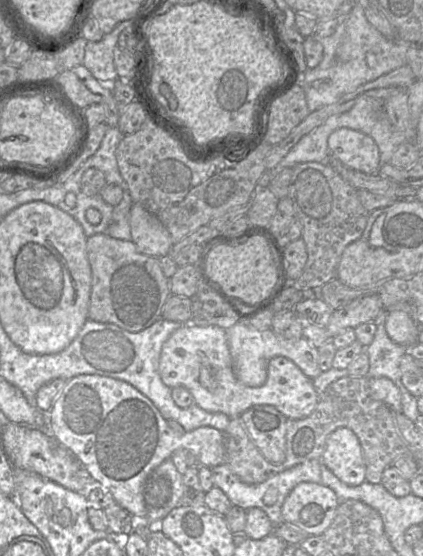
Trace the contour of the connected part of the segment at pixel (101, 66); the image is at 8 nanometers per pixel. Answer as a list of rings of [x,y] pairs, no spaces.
[[[126,20],[118,23],[115,28],[101,40],[89,42],[85,48],[83,65],[101,83],[112,83],[118,79],[114,65],[114,49],[120,33],[130,27],[132,21]]]

